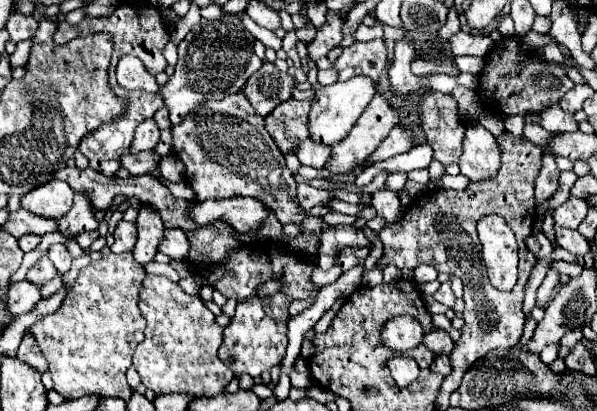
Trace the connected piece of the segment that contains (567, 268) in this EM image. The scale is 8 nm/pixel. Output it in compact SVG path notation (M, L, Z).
M557 260L557 262L553 262L553 266L551 266L553 270L557 270L557 272L561 272L561 274L567 274L567 276L581 276L581 264L573 264L573 262L563 262L563 260Z

